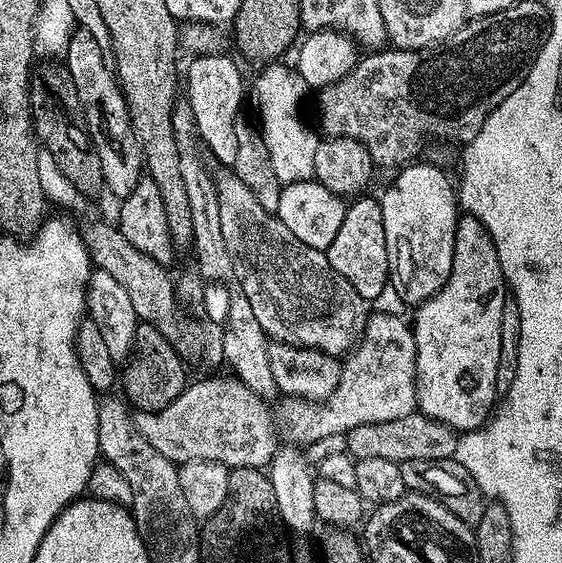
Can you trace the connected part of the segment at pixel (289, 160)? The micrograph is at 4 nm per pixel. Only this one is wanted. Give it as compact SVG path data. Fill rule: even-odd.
M273 62L259 69L260 77L256 80L256 104L260 107L260 126L266 154L269 156L271 173L277 177L281 185L297 184L314 177L314 150L318 150L320 140L304 125L300 117L300 103L304 100L304 92L309 91L308 84L301 78L295 67L284 65L284 62Z

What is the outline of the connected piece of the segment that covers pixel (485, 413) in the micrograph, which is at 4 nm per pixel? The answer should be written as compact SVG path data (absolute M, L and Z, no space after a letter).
M461 215L456 222L450 278L438 294L415 309L416 321L410 324L416 343L419 411L457 433L483 429L493 415L505 299L506 281L488 231L474 217Z

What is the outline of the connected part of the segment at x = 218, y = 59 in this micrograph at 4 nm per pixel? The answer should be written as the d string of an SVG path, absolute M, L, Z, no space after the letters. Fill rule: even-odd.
M209 54L196 56L188 68L188 93L186 98L193 108L199 139L212 150L226 166L232 166L238 154L238 127L236 115L244 100L244 76L228 56Z

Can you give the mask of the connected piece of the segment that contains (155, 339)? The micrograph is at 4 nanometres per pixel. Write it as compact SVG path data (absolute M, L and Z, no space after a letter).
M137 323L134 355L127 361L122 372L122 388L124 384L125 392L123 395L127 403L141 412L162 411L166 406L170 406L170 402L174 402L174 398L178 398L184 392L186 387L184 368L185 360L177 354L174 346L170 346L162 330L158 330L152 324Z

